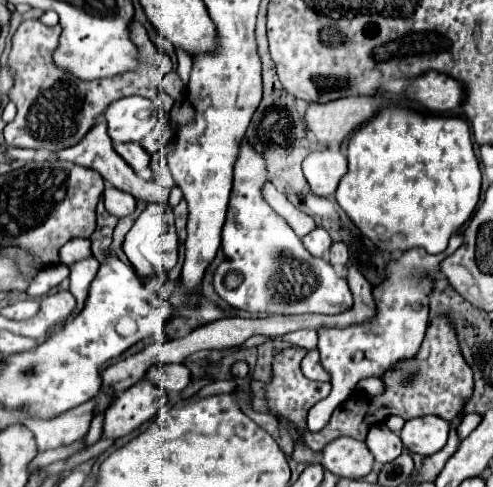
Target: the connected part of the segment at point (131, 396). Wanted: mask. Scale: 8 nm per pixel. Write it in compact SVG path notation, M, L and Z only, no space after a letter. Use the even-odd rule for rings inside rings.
M141 379L115 397L103 415L103 439L119 439L135 431L165 405L167 395L151 381Z

